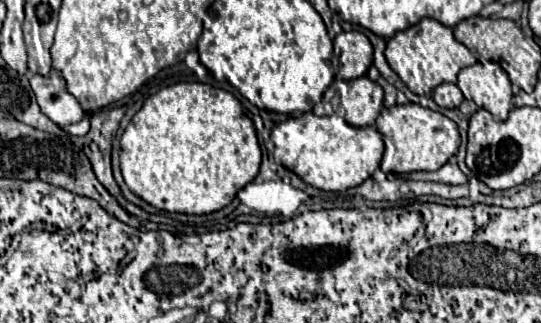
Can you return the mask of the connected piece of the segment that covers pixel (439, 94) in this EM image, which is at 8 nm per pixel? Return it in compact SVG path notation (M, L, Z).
M442 83L434 89L432 93L432 99L440 105L440 107L458 107L462 101L464 101L464 95L462 91L458 89L458 85L454 83Z

